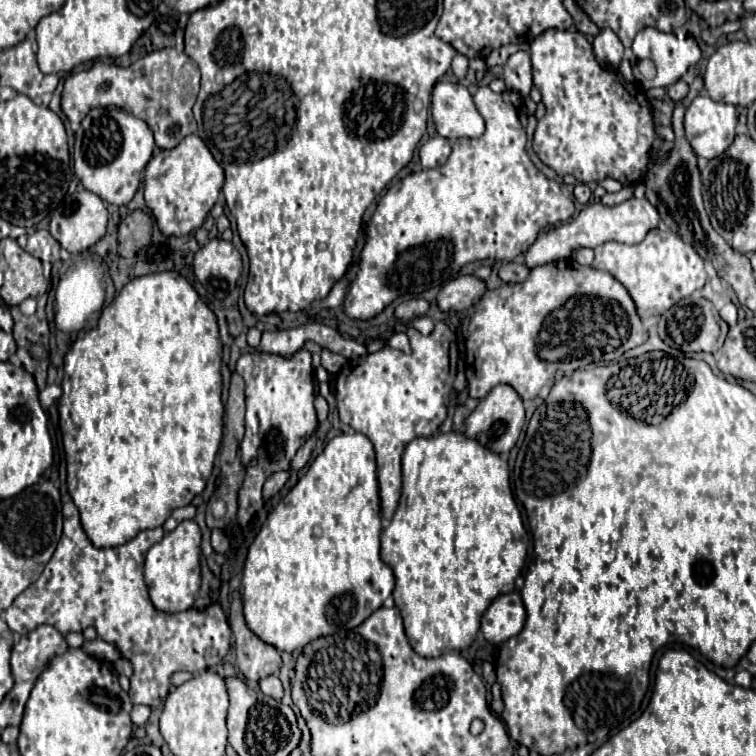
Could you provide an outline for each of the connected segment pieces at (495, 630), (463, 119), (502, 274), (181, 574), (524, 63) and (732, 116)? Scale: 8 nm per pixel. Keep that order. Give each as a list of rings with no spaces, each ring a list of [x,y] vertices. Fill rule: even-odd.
[[[518,591],[500,595],[492,601],[492,605],[488,607],[488,611],[482,617],[482,635],[488,643],[502,643],[514,635],[518,635],[524,627],[524,619],[526,619],[526,611],[524,611],[524,603],[520,599]]]
[[[438,81],[434,85],[432,119],[438,135],[450,141],[480,137],[484,133],[484,119],[478,113],[470,91],[460,81]]]
[[[502,263],[498,269],[498,277],[504,283],[520,283],[528,277],[528,273],[530,273],[530,269],[522,263]]]
[[[182,521],[172,533],[166,533],[146,555],[146,585],[152,605],[164,613],[188,611],[200,589],[200,527],[194,521]],[[196,571],[196,573],[194,573]]]
[[[516,51],[504,65],[504,83],[508,89],[528,97],[532,89],[532,63],[528,51]]]
[[[698,95],[686,109],[686,137],[698,157],[714,159],[722,155],[734,141],[738,117],[736,107],[716,103],[708,95]]]

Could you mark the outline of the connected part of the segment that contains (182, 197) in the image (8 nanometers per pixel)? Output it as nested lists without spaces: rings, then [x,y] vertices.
[[[198,135],[184,137],[174,149],[160,151],[146,165],[144,199],[164,235],[188,235],[202,227],[206,215],[214,207],[222,185],[224,171]]]

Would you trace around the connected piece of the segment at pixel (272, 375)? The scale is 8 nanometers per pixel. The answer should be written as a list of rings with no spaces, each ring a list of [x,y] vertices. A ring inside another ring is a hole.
[[[302,349],[292,359],[254,351],[238,359],[236,371],[246,381],[246,435],[240,445],[240,459],[244,465],[244,481],[238,489],[238,515],[226,533],[244,529],[250,519],[264,507],[262,487],[276,471],[290,471],[290,463],[304,441],[318,429],[314,409],[314,367],[312,353]],[[256,459],[256,465],[250,461]]]

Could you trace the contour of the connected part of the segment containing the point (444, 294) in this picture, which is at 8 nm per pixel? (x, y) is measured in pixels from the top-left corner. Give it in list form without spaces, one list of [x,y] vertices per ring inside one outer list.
[[[472,275],[456,277],[440,289],[436,303],[440,311],[462,311],[462,309],[472,307],[474,301],[484,295],[484,291],[486,287],[480,279]]]

